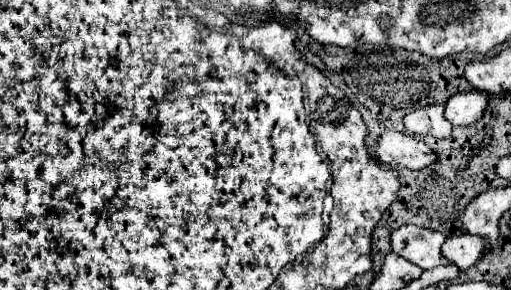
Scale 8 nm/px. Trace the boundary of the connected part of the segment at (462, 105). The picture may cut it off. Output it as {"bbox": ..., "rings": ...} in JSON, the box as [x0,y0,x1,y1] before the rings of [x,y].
{"bbox":[444,91,488,127],"rings":[[[478,91],[460,93],[460,95],[454,95],[452,99],[448,99],[444,115],[452,125],[468,127],[468,125],[476,123],[478,119],[482,119],[486,105],[488,105],[488,95],[484,95],[484,93],[478,93]]]}

